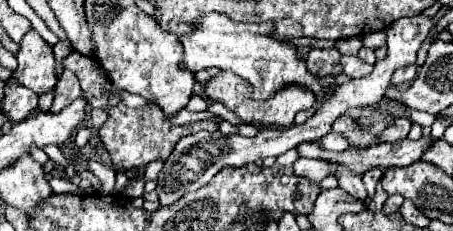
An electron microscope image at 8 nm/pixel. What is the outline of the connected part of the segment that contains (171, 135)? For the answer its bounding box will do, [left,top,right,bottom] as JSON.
[98,103,218,171]

